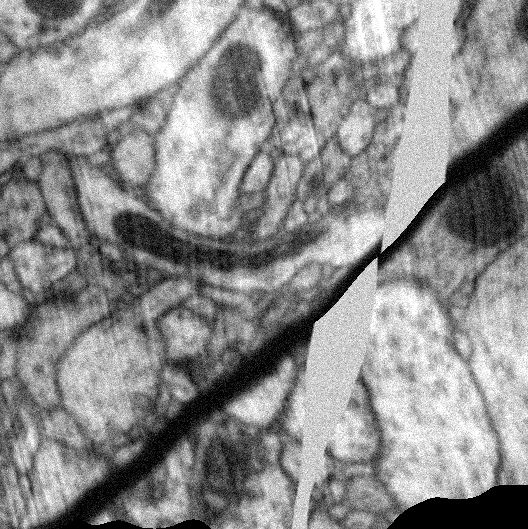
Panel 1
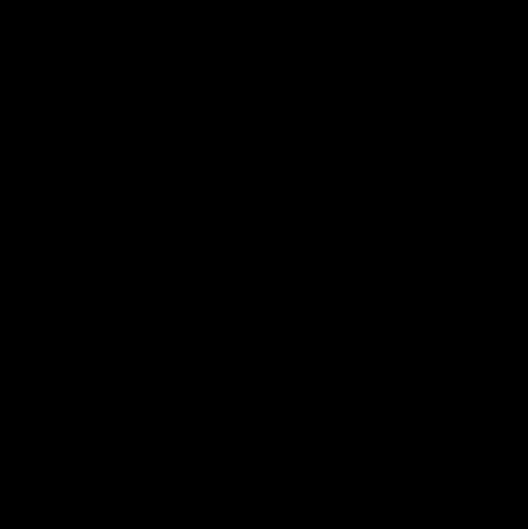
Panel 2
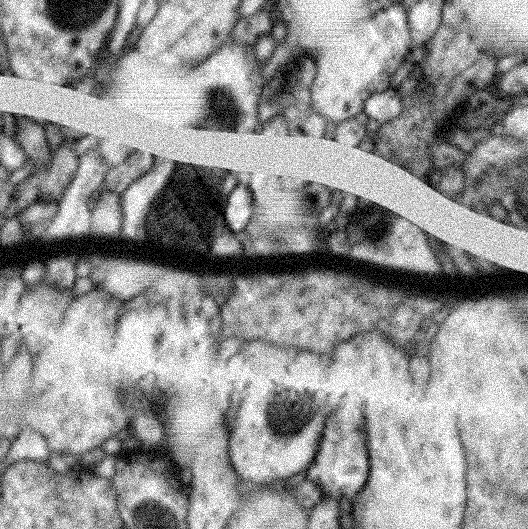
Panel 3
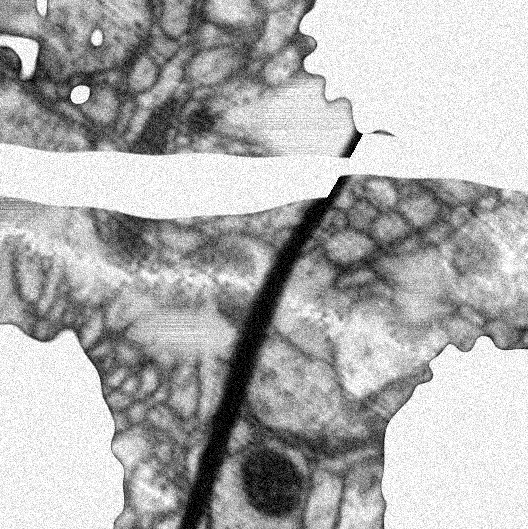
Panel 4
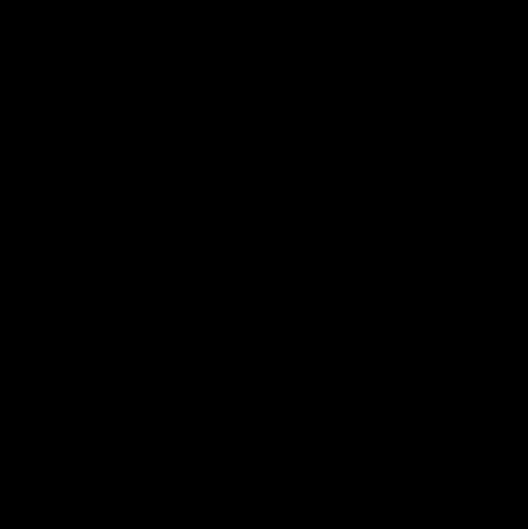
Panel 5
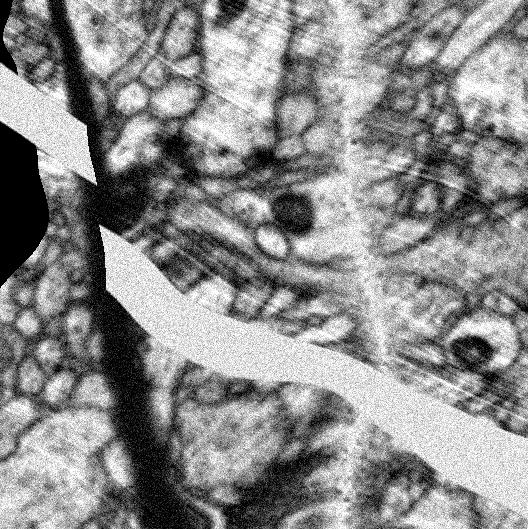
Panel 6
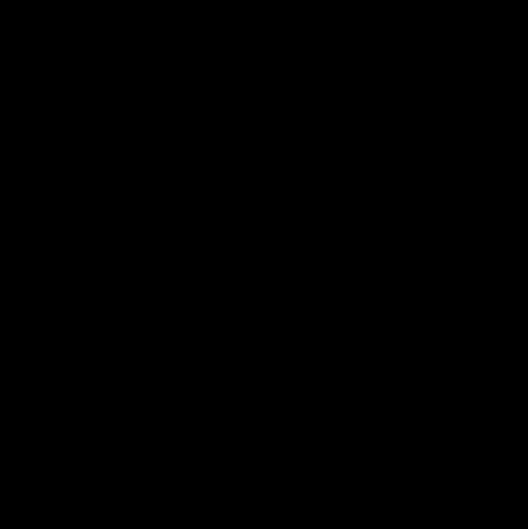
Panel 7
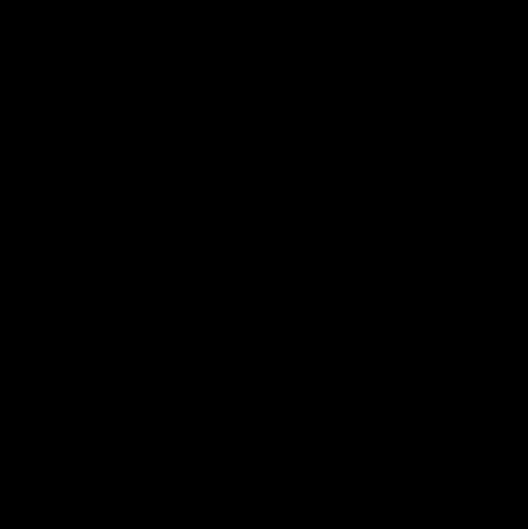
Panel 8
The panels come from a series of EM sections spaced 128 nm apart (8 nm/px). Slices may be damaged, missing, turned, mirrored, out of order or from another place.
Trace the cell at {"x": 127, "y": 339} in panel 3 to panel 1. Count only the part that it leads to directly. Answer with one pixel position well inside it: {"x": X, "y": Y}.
{"x": 186, "y": 335}

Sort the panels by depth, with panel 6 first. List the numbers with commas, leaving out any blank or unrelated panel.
6, 4, 3, 1

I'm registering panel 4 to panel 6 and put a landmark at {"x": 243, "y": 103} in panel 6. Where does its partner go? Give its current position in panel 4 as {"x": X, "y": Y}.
{"x": 244, "y": 73}

